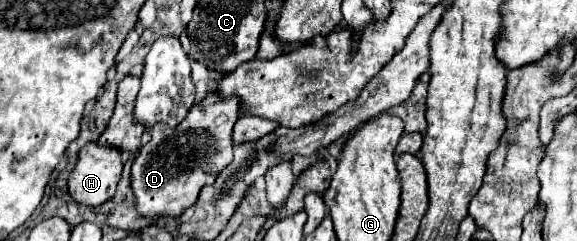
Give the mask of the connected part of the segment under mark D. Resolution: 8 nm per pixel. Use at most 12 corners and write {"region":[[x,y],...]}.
{"region":[[211,92],[131,168],[145,218],[181,216],[277,122]]}

